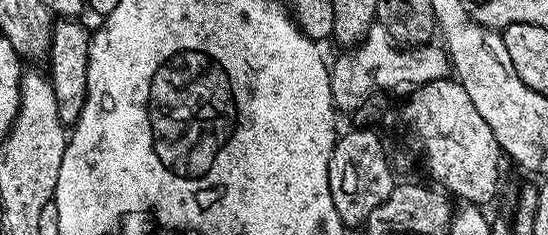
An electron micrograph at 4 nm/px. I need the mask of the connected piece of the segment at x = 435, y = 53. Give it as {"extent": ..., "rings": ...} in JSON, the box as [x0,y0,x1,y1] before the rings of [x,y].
{"extent":[329,23,452,113],"rings":[[[377,23],[372,25],[362,43],[340,54],[329,66],[329,77],[331,99],[342,113],[358,109],[374,89],[392,91],[402,84],[424,86],[425,83],[447,78],[452,71],[451,59],[443,46],[431,43],[416,48],[400,48],[385,36],[384,27]]]}

